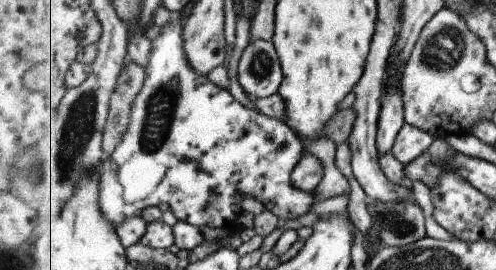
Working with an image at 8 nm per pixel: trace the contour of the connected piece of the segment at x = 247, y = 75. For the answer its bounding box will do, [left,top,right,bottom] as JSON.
[237,40,284,98]

